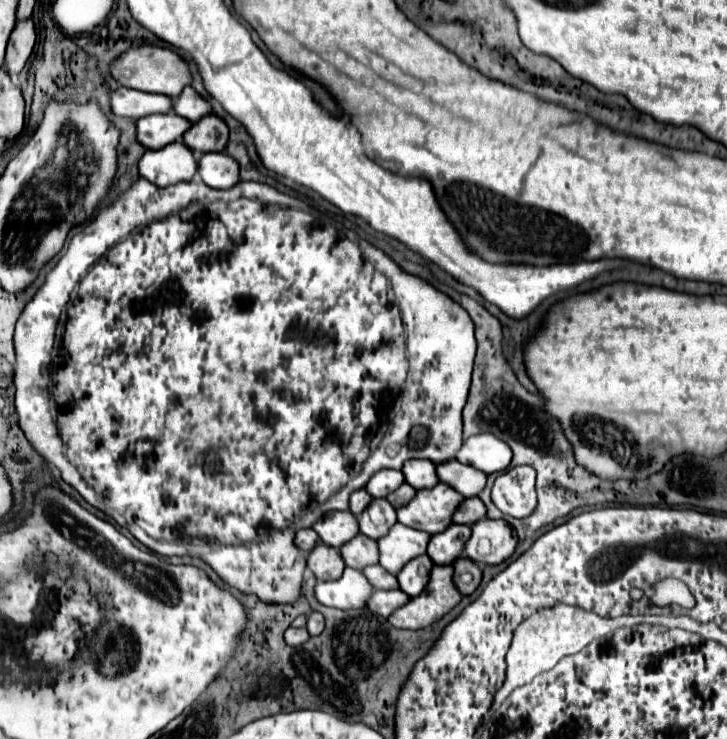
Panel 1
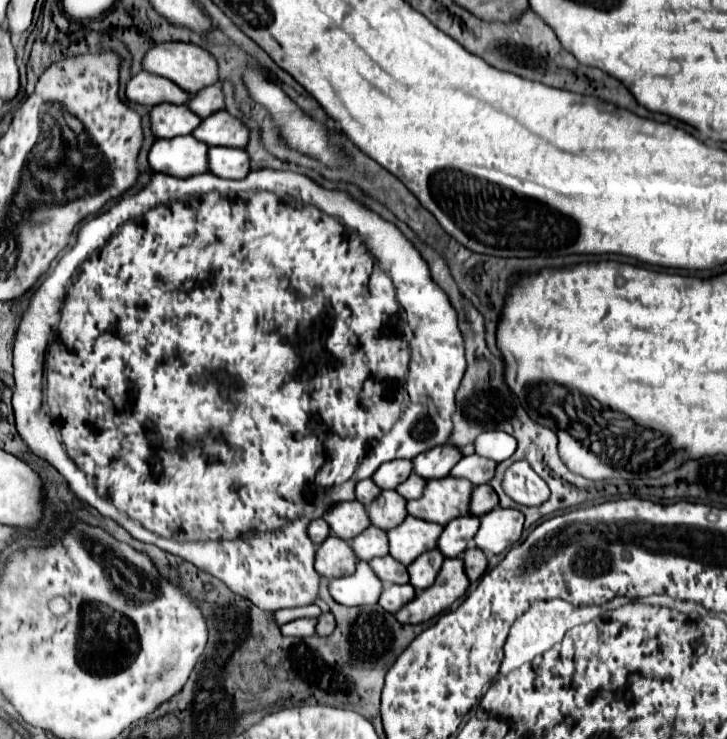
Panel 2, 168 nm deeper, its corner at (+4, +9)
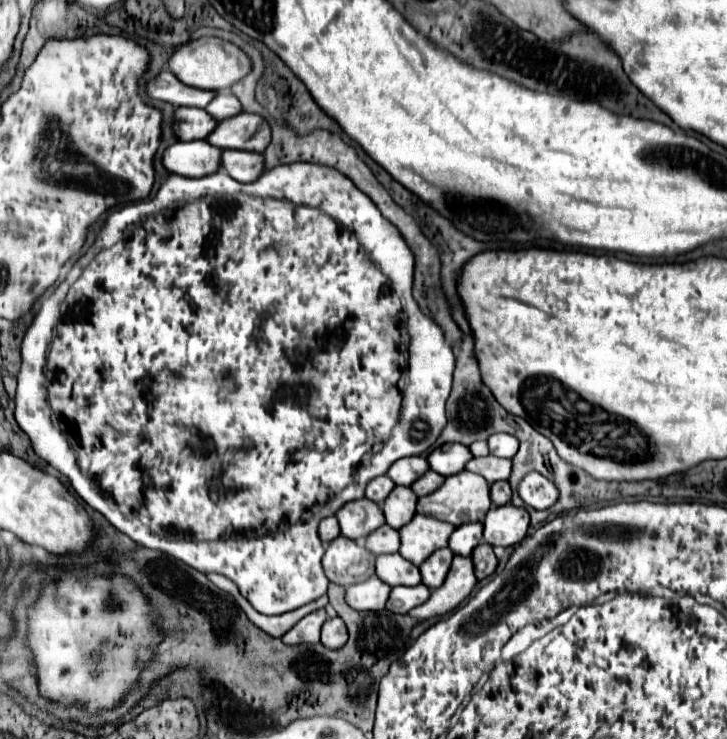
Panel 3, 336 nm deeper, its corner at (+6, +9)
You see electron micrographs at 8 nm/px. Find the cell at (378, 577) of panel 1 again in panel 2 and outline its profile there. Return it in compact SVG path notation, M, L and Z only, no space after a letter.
M391 555L375 557L375 559L369 561L369 565L371 565L371 569L375 571L375 575L383 583L409 583L407 567L403 563L399 563L397 559L393 559Z

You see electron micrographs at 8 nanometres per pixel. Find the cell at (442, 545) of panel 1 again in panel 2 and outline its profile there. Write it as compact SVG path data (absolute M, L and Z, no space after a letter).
M477 515L453 519L449 525L445 525L443 535L439 537L439 551L443 551L445 557L459 557L479 531L479 525L481 521Z

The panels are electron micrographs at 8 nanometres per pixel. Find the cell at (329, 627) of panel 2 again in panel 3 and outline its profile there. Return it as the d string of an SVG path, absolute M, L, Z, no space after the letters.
M335 617L335 619L327 619L323 623L323 629L321 629L321 643L329 649L339 649L345 645L347 641L347 627L343 623L343 619Z

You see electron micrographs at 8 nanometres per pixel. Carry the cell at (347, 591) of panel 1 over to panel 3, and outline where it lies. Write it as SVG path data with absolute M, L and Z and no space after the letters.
M373 575L367 581L349 585L345 589L345 601L357 611L381 611L385 607L389 591L391 587Z

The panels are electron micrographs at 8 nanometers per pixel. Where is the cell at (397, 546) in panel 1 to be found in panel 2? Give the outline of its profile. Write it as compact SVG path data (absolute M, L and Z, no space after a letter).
M407 515L405 523L391 529L389 535L389 553L403 565L413 563L421 553L437 547L437 539L443 533L443 525L429 523L417 517Z

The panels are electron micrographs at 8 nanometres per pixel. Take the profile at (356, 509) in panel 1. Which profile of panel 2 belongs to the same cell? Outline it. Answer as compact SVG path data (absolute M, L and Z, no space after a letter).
M363 479L363 481L359 481L359 483L357 483L355 493L357 493L357 499L359 499L361 503L371 505L371 503L373 503L373 499L375 499L375 497L379 497L381 489L373 483L373 479Z

